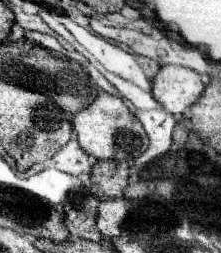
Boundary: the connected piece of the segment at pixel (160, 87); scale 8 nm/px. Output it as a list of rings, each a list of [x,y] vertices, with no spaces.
[[[161,66],[153,78],[153,96],[163,108],[181,116],[205,90],[201,76],[185,66]]]

